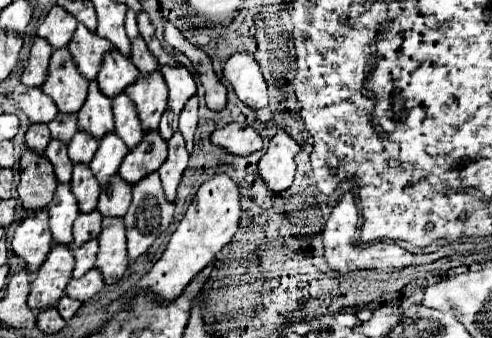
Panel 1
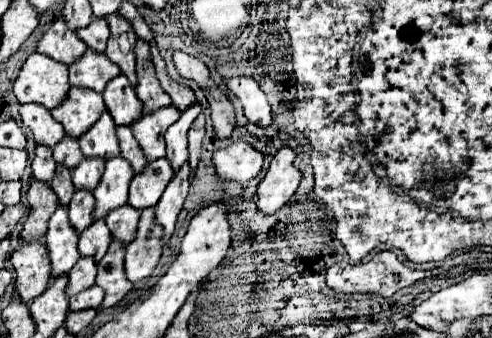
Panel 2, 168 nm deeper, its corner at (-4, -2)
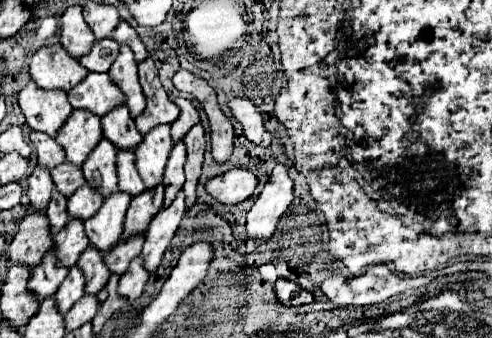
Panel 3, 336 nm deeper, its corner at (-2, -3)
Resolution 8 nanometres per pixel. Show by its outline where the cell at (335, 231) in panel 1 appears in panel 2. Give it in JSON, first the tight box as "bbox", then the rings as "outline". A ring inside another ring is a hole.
{"bbox":[326,253,430,297],"outline":[[[376,253],[374,259],[370,259],[368,263],[362,263],[362,265],[350,265],[350,263],[338,261],[336,265],[332,265],[328,269],[326,283],[328,283],[328,287],[332,287],[338,293],[376,293],[382,297],[390,297],[396,291],[400,291],[402,287],[408,287],[428,275],[430,275],[430,271],[410,269],[394,253]]]}

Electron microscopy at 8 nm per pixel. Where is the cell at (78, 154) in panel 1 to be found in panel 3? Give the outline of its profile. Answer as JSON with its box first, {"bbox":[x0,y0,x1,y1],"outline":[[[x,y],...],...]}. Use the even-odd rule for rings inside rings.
{"bbox":[68,184,102,220],"outline":[[[84,184],[80,190],[76,190],[68,198],[68,216],[88,220],[88,218],[92,218],[92,214],[96,214],[96,210],[100,210],[100,202],[102,202],[100,192],[92,190],[88,184]]]}

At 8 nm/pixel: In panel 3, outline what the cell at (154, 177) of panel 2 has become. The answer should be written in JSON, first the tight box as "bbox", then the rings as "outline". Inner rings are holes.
{"bbox":[124,186,164,238],"outline":[[[156,186],[154,190],[148,190],[140,196],[134,196],[124,220],[124,236],[132,238],[136,234],[146,234],[150,220],[158,214],[164,202],[164,186]]]}

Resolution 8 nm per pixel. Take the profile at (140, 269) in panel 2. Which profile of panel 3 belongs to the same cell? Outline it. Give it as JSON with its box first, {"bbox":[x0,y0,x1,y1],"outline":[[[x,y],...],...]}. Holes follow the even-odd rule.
{"bbox":[118,256,150,302],"outline":[[[140,256],[134,258],[134,260],[130,262],[128,272],[126,272],[126,274],[120,278],[120,282],[118,282],[118,294],[124,296],[124,298],[128,298],[130,302],[134,302],[136,298],[142,296],[144,284],[148,282],[148,278],[150,278],[150,274],[148,274],[148,270],[144,270],[142,258],[140,258]]]}

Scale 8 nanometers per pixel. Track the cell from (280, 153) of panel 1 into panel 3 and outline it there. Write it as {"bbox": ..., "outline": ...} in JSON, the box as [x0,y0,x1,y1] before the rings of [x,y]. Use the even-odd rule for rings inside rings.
{"bbox":[248,164,294,240],"outline":[[[276,164],[272,176],[260,196],[254,200],[252,210],[248,212],[248,236],[254,240],[270,240],[276,232],[276,224],[288,206],[294,200],[292,194],[294,182],[288,176],[288,168],[284,164]]]}

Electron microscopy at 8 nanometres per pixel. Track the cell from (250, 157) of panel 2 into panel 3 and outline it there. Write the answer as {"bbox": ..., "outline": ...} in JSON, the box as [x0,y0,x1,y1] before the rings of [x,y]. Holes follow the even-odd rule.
{"bbox":[206,168,258,204],"outline":[[[232,168],[230,172],[206,182],[206,192],[220,204],[240,204],[254,194],[258,178],[248,168]]]}

